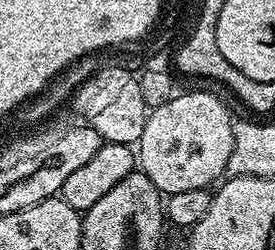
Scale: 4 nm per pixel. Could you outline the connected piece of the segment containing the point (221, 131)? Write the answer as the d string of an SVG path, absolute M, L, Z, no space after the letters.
M211 92L178 93L167 105L159 105L146 114L139 144L140 170L166 196L187 189L206 189L209 183L216 184L226 174L234 124L234 117L229 116L228 109Z

